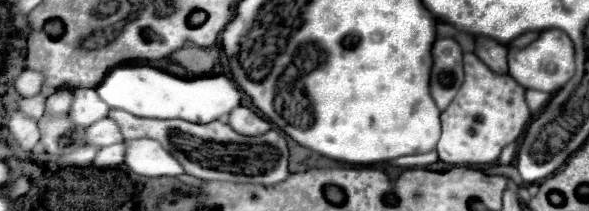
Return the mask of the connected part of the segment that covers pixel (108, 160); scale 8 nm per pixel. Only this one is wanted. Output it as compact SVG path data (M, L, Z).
M112 144L100 150L100 154L94 158L94 166L98 168L108 168L108 166L118 166L124 162L126 154L126 144Z

